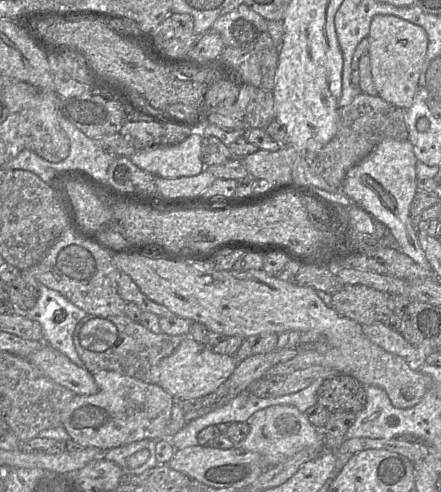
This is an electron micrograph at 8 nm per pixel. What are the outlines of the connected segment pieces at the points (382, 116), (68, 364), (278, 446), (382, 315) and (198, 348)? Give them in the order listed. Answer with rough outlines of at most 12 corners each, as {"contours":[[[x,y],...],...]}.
{"contours":[[[358,94],[335,136],[304,156],[341,188],[384,139],[408,139],[405,110]],[[48,344],[27,359],[76,395],[99,391],[93,374]],[[293,406],[255,412],[235,447],[267,467],[303,449],[324,451],[322,430]],[[345,285],[332,308],[361,325],[392,314],[388,294]],[[186,335],[158,364],[174,400],[203,398],[233,373],[234,356]]]}

